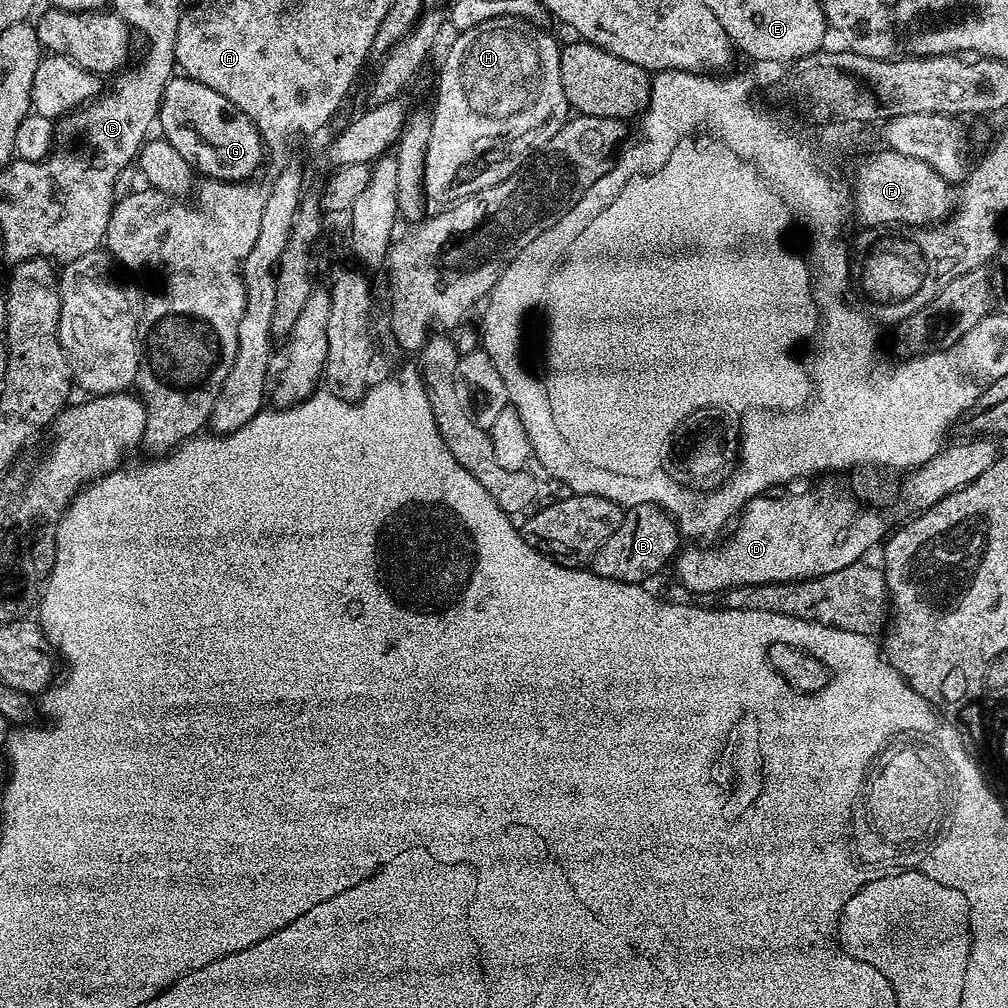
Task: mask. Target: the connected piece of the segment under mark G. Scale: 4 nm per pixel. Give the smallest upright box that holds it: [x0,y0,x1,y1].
[158,74,266,182]

